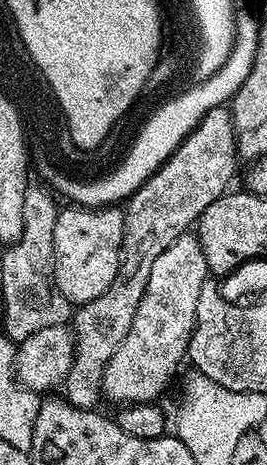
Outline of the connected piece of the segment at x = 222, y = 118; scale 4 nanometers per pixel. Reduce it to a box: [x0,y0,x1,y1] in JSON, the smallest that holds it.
[64,106,238,410]

